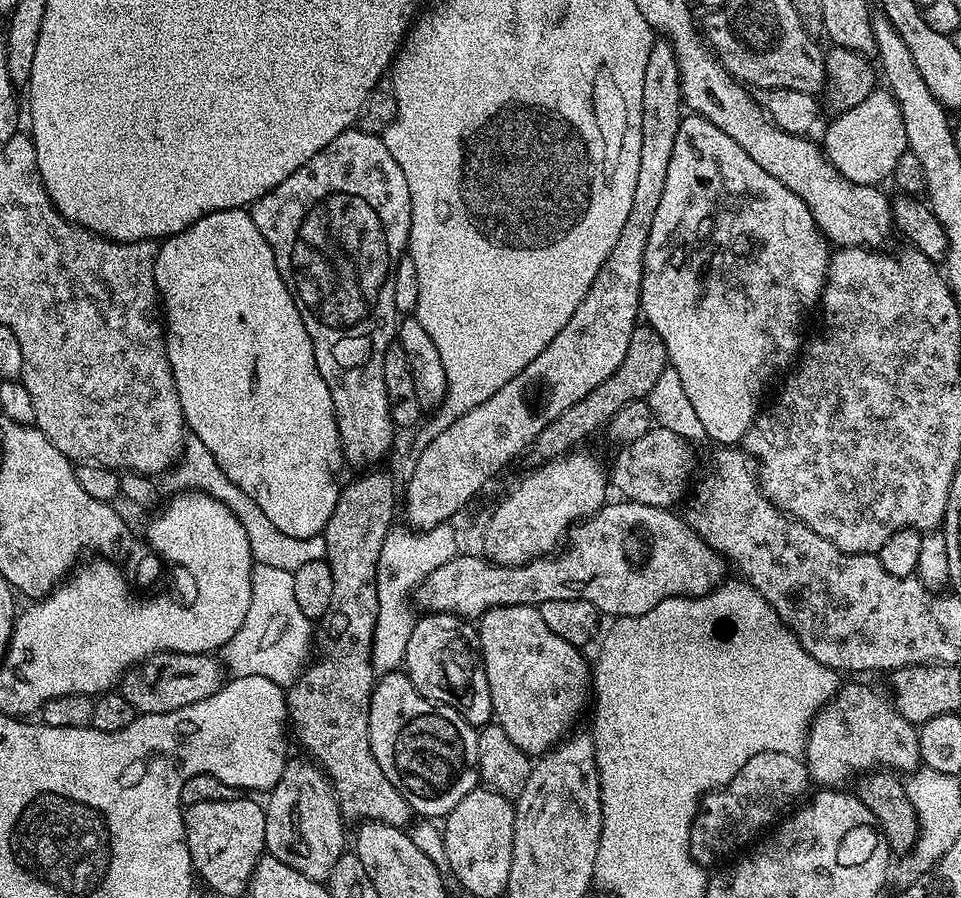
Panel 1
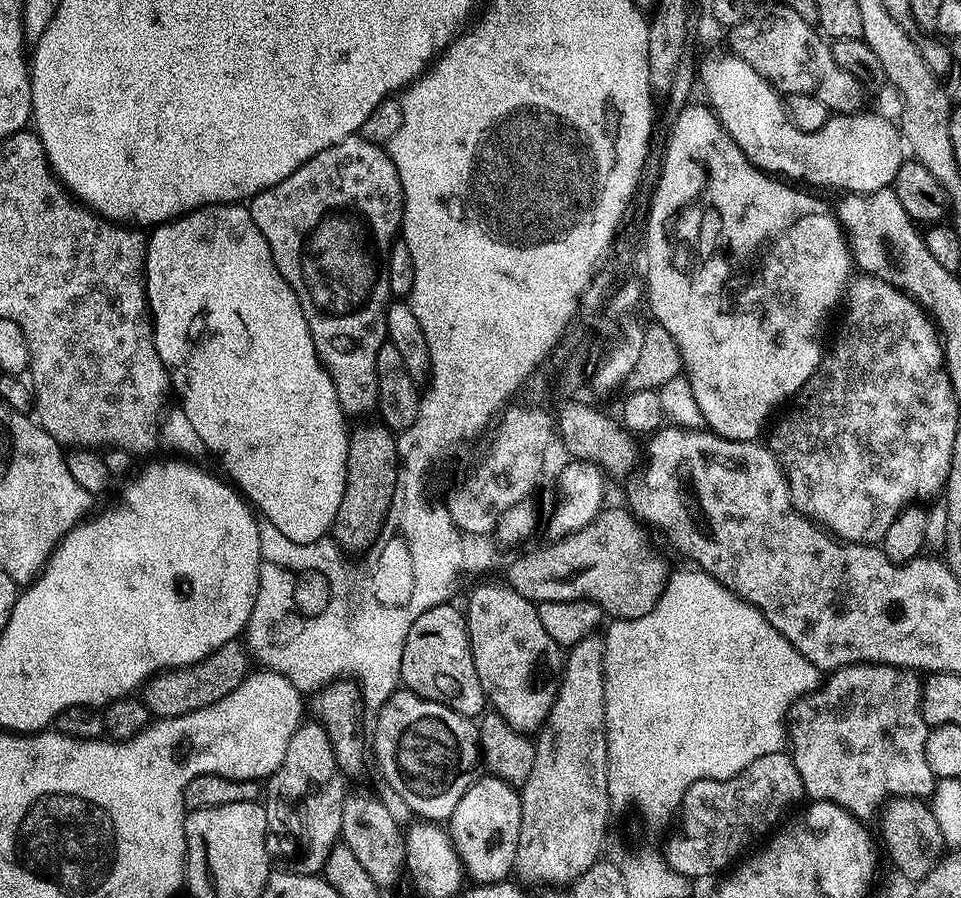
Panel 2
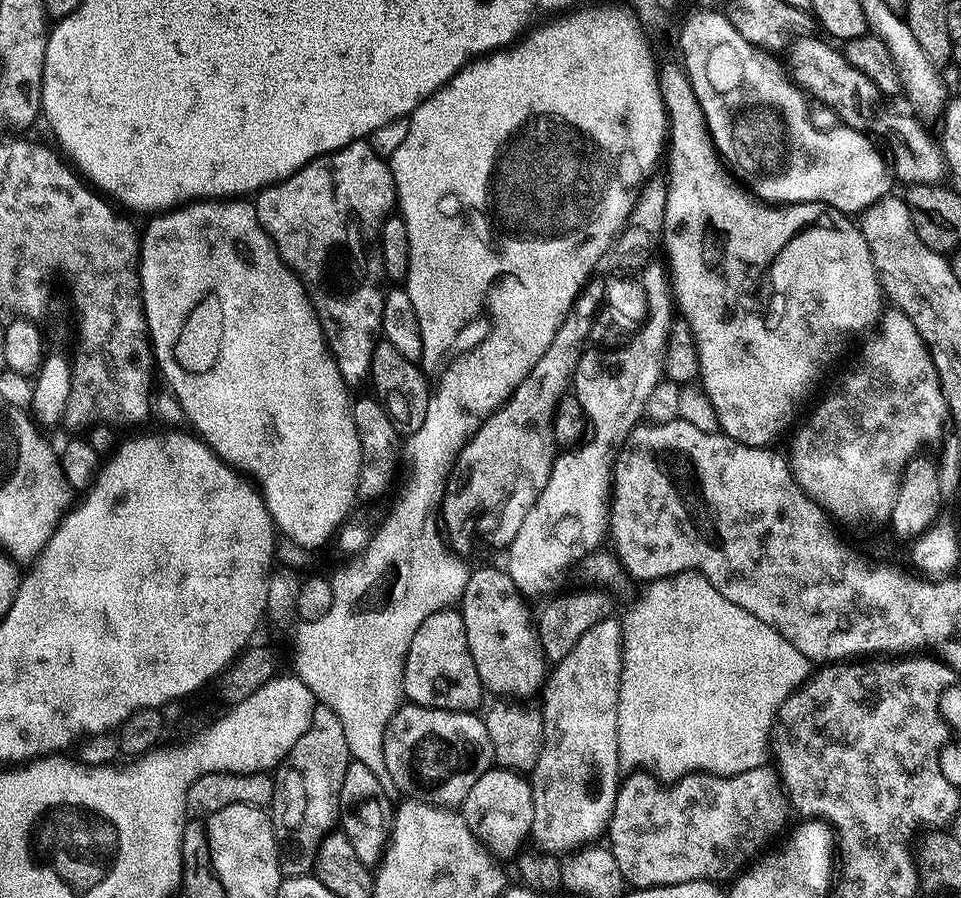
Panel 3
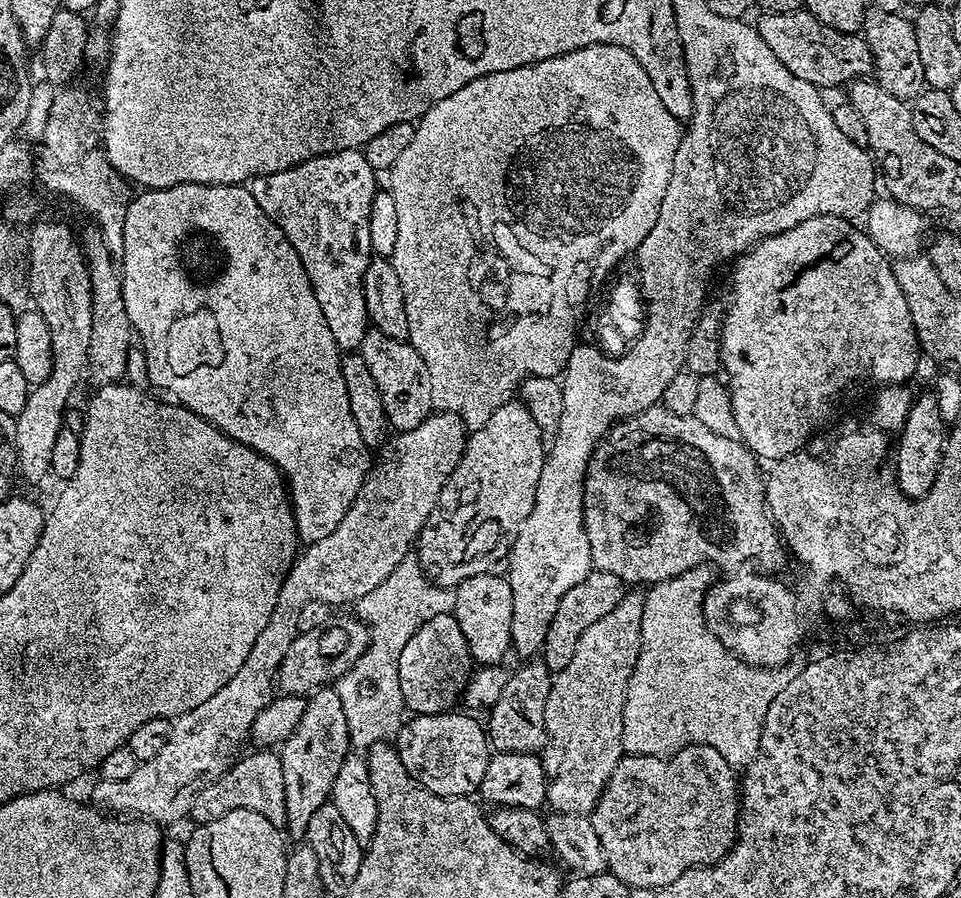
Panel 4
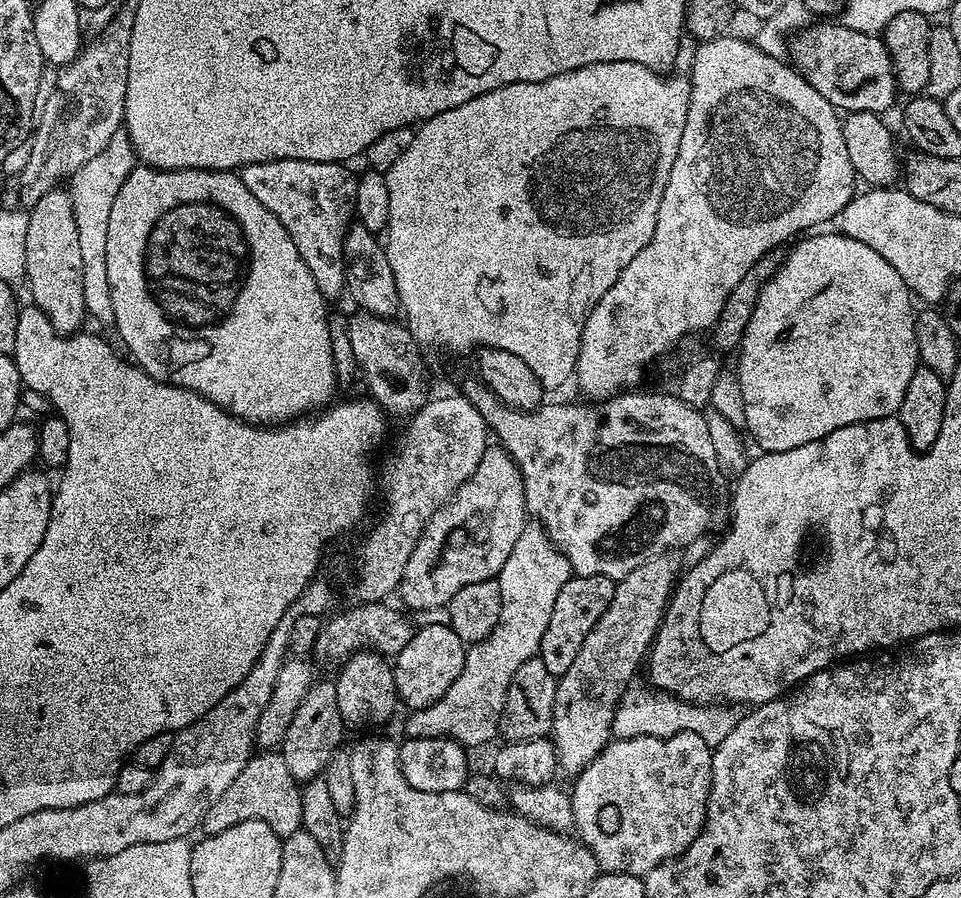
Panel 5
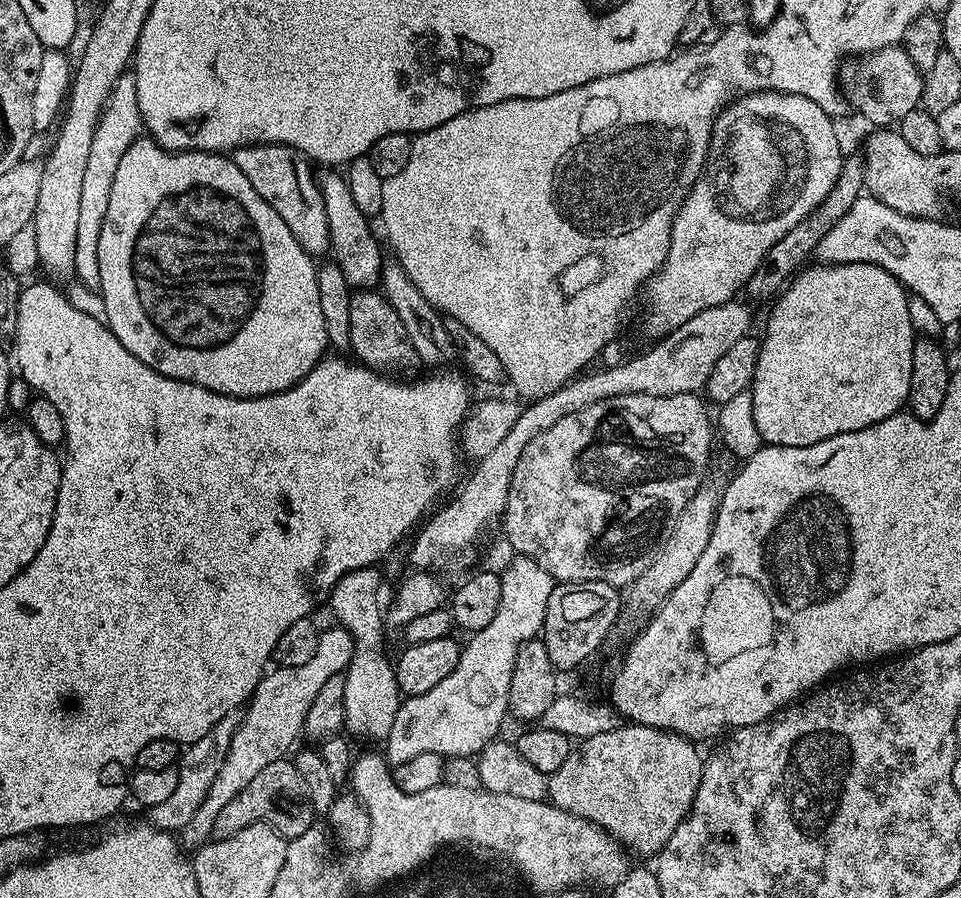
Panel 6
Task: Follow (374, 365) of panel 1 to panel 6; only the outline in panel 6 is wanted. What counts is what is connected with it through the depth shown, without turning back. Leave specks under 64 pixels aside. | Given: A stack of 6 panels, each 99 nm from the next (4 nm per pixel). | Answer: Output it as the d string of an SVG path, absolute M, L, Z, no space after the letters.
M247 144L231 153L232 161L246 174L250 186L278 210L282 222L290 226L290 234L307 250L309 256L320 258L330 248L330 234L326 226L326 206L322 202L320 181L312 173L313 165L300 153L285 144Z

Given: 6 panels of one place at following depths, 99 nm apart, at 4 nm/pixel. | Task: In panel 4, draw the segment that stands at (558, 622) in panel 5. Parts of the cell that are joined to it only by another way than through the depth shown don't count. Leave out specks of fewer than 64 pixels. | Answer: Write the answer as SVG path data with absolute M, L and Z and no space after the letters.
M593 571L578 582L578 586L573 586L571 590L566 590L566 595L562 602L558 602L558 610L554 610L554 619L550 622L550 630L546 630L546 638L542 649L542 659L548 671L555 674L566 670L566 665L570 662L570 657L578 647L578 638L589 626L594 626L598 618L603 618L605 614L610 614L618 602L622 602L626 585L618 574L609 572Z

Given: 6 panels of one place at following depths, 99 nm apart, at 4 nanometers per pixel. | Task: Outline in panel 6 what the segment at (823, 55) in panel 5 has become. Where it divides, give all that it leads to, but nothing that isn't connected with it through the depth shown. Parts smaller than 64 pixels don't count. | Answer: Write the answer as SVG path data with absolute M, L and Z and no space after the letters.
M904 47L879 48L843 65L842 92L850 108L872 126L896 126L910 110L921 107L924 78Z

